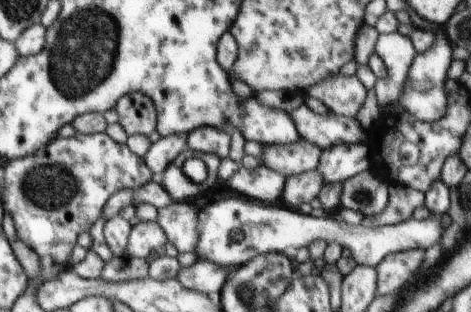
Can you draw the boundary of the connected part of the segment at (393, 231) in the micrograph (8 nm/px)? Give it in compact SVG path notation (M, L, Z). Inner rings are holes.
M228 198L212 203L201 210L199 218L199 241L195 250L198 260L208 259L217 265L232 271L252 260L255 256L268 253L282 253L288 258L294 259L296 252L302 246L308 246L313 240L325 240L339 242L344 248L350 250L351 255L358 265L377 267L390 253L422 249L428 250L438 242L443 226L447 223L447 217L438 215L429 216L425 220L416 220L410 217L404 222L395 225L368 228L364 224L349 225L324 217L305 215L298 210L272 207L268 203L260 201L251 202L240 198Z

